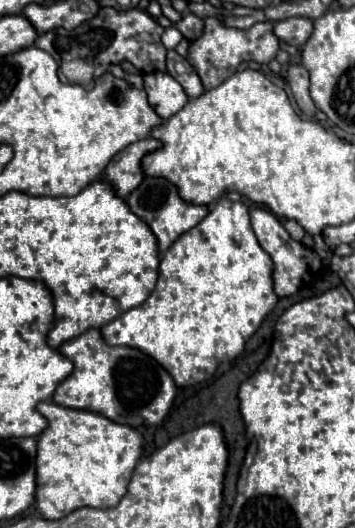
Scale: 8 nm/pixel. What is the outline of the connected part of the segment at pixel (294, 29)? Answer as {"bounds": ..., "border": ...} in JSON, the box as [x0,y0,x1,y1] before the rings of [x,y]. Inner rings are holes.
{"bounds":[274,16,312,46],"border":[[[294,16],[294,18],[280,20],[274,26],[274,34],[280,40],[290,42],[294,46],[302,46],[310,38],[310,32],[312,32],[312,20],[302,18],[302,16]]]}

